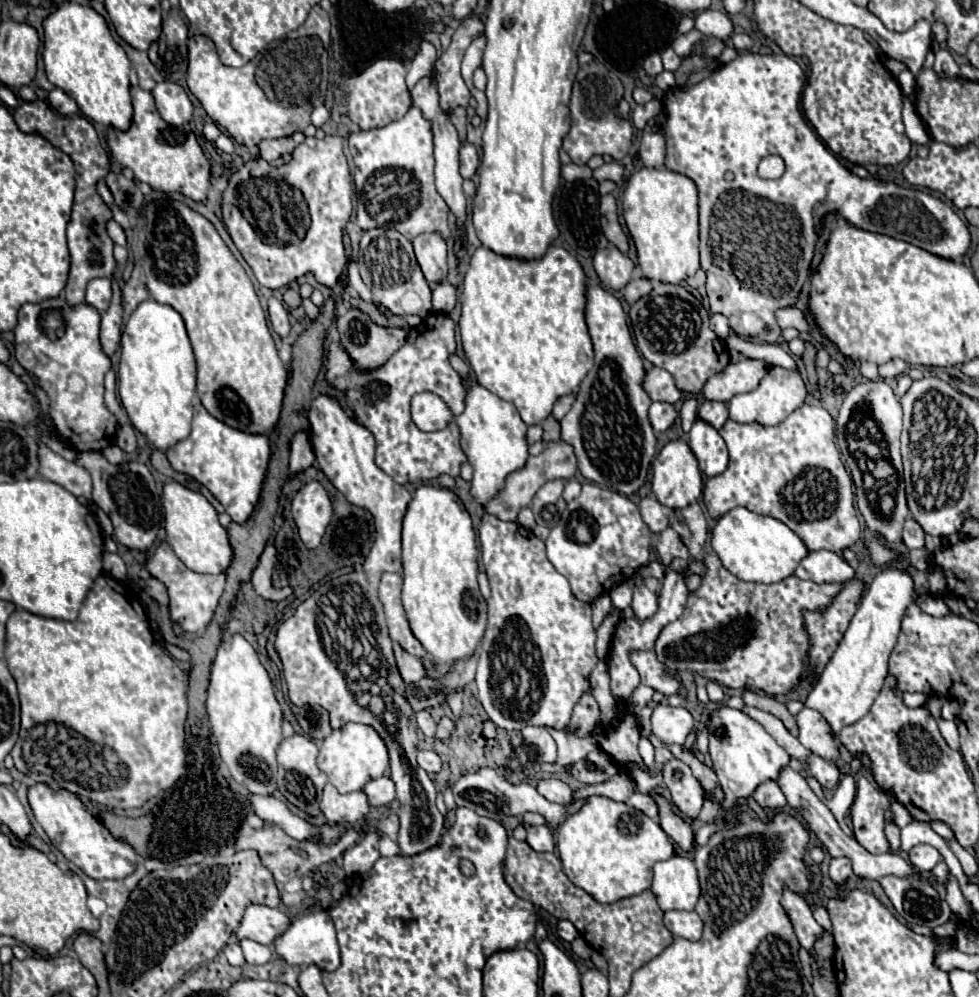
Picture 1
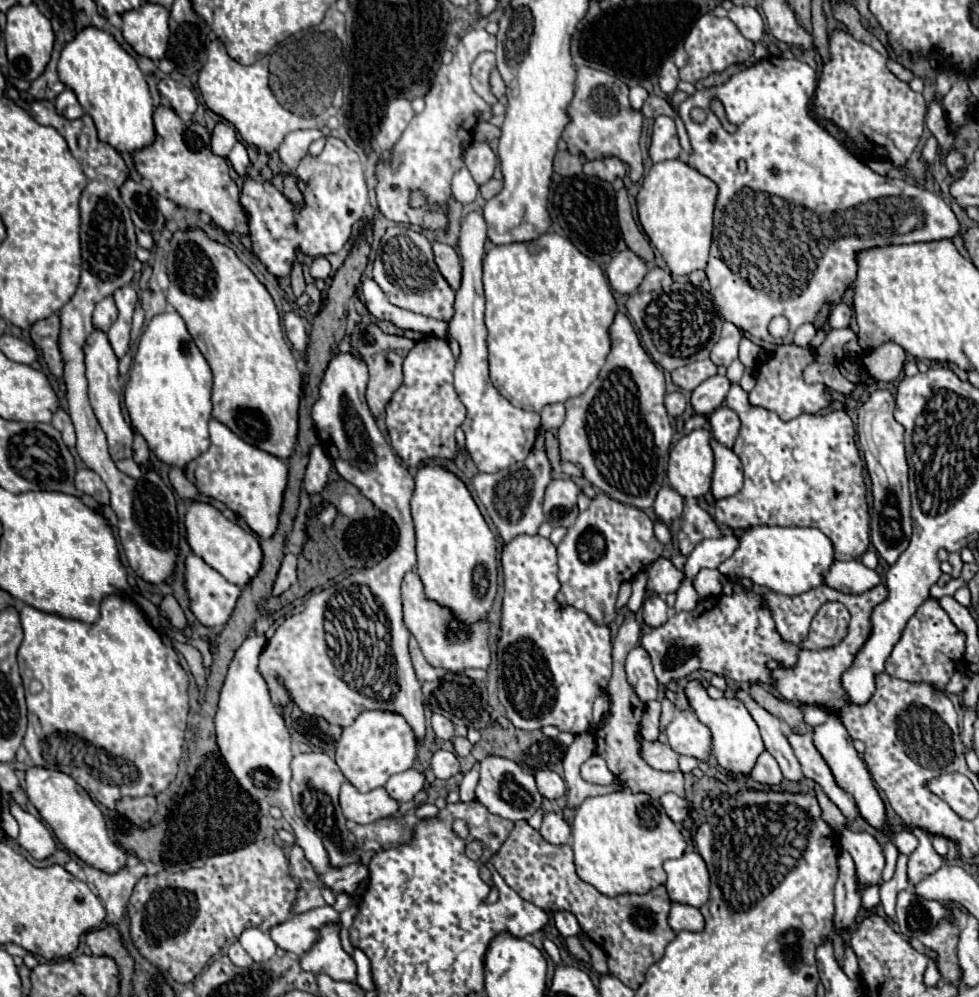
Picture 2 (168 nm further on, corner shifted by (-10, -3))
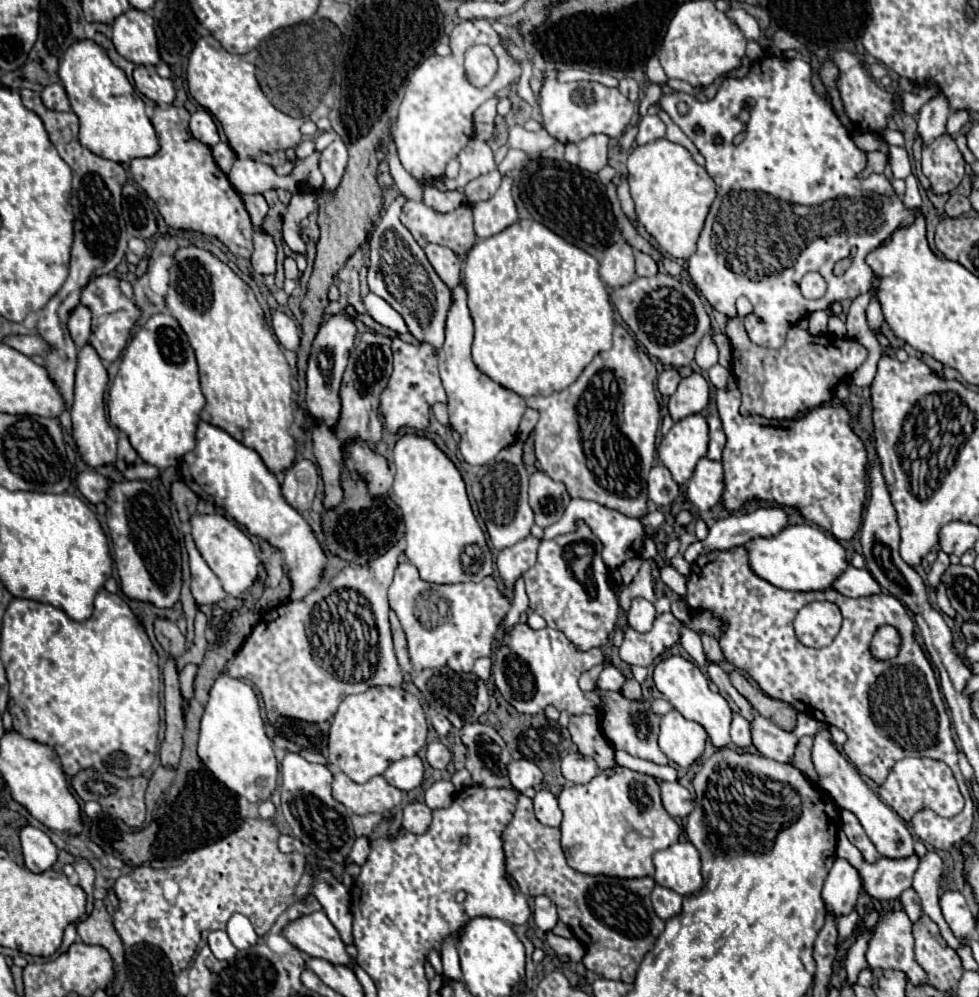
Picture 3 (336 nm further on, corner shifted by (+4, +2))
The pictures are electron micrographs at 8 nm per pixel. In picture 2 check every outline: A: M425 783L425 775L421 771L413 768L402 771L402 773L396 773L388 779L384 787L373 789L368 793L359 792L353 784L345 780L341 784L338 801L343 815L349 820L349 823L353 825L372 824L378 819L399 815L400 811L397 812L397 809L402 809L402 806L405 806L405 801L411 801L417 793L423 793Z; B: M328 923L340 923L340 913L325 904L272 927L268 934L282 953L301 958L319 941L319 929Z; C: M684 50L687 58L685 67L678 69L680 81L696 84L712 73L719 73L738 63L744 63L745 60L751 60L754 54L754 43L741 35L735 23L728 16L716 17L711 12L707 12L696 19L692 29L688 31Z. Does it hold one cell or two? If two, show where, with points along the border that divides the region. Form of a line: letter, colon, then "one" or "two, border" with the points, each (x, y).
A: two, border (384, 787), (392, 796), (401, 806)
B: one
C: one

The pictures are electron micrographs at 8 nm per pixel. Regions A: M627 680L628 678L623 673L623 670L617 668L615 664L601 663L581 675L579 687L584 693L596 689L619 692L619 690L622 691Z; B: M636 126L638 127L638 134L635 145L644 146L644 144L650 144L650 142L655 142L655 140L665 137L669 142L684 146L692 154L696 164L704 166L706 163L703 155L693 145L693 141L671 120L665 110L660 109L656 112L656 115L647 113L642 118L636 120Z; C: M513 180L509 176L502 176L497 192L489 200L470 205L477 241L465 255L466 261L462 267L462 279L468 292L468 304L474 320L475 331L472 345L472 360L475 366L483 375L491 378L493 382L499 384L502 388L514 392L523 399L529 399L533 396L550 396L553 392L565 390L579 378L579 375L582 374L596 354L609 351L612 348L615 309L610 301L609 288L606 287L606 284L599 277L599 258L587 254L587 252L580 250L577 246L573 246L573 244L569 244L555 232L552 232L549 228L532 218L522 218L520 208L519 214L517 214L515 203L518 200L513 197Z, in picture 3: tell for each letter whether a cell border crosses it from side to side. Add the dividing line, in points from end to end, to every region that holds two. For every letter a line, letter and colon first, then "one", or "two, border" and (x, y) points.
A: two, border (608, 665), (596, 679), (597, 688)
B: two, border (655, 115), (664, 124), (664, 136)
C: two, border (521, 218), (497, 233), (477, 239)

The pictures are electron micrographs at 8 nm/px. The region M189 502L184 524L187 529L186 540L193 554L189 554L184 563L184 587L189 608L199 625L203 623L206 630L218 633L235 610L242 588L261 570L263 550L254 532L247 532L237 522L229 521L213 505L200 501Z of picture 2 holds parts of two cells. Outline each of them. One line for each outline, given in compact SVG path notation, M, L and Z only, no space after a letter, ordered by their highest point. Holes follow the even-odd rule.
M189 502L184 524L187 529L186 540L191 546L192 553L201 557L207 565L221 573L227 581L240 588L248 585L262 567L263 550L261 550L258 536L254 532L245 531L237 522L226 519L209 503Z
M189 554L186 557L185 563L185 588L189 599L189 608L197 618L199 625L205 625L206 630L214 630L218 633L222 630L224 625L232 615L235 606L241 596L242 588L234 583L231 583L215 571L213 567L207 565L201 557L195 554Z

